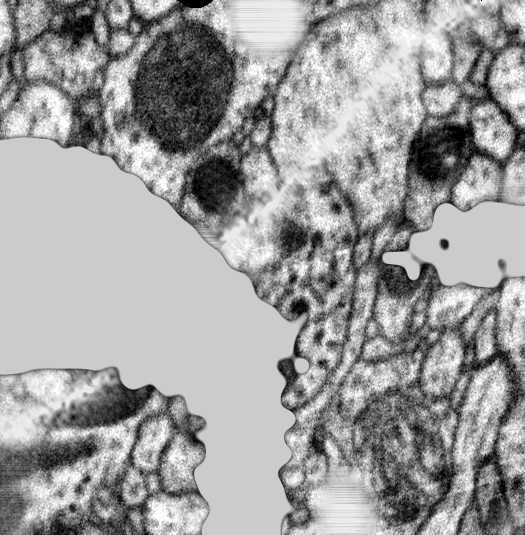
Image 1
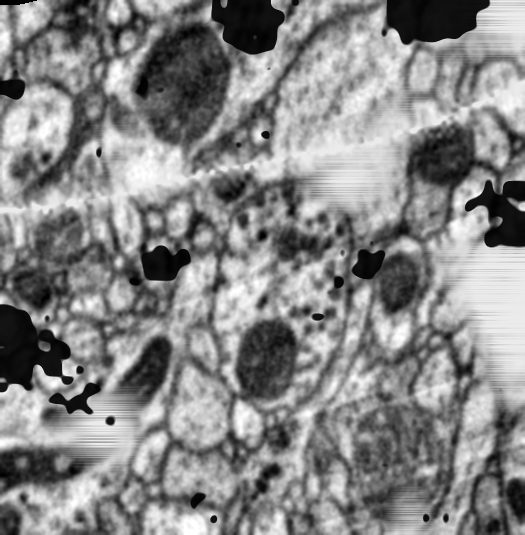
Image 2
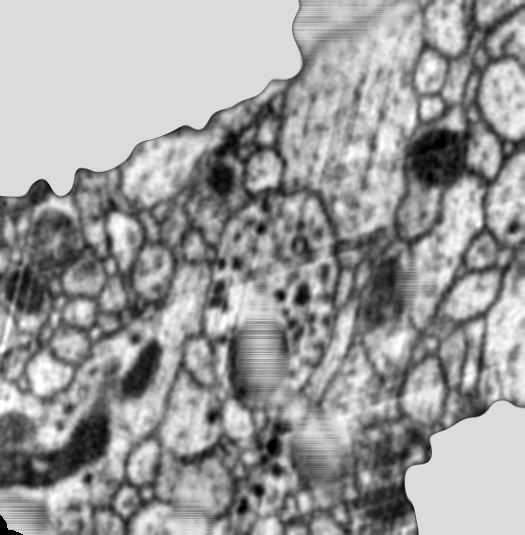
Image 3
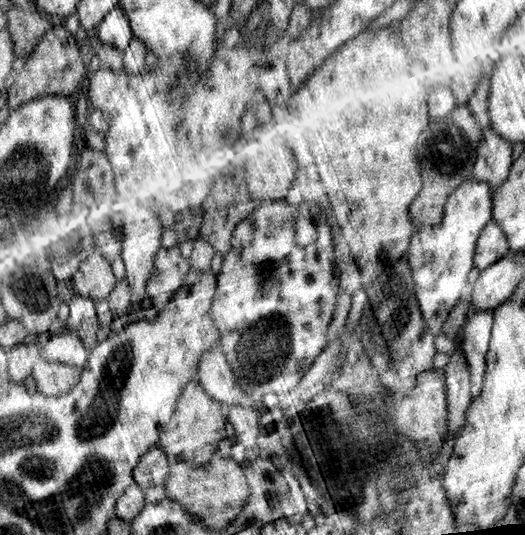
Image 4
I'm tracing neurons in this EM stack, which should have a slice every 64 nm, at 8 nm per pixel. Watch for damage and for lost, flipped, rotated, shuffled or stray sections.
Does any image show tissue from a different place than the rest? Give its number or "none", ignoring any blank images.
none

